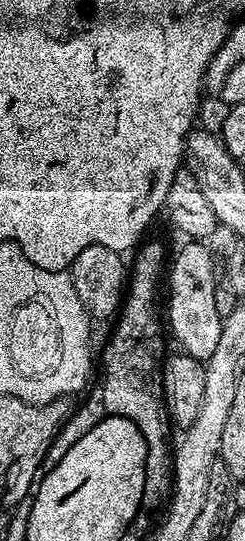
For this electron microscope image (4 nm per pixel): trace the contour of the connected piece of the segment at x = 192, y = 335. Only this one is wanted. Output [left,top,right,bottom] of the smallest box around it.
[166,241,223,361]

